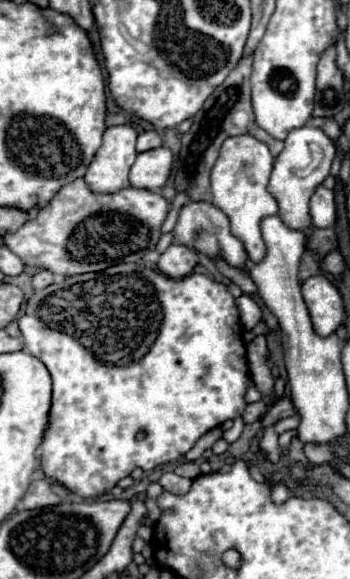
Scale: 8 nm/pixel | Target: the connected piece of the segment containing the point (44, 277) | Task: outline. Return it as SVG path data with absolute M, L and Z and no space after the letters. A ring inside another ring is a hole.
M39 270L35 276L33 276L33 288L35 290L41 290L45 286L49 286L53 282L53 272L49 270Z

